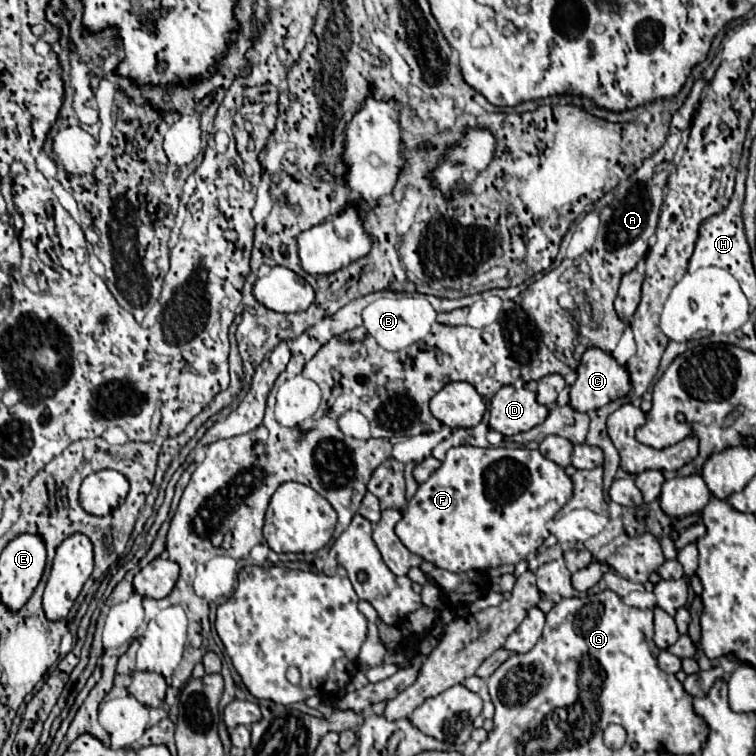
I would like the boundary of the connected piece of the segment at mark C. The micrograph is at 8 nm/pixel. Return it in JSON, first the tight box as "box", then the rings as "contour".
{"box":[569,348,631,412],"contour":[[[589,348],[583,358],[581,364],[577,368],[577,380],[571,386],[569,398],[571,398],[571,408],[577,412],[589,412],[589,410],[597,410],[605,404],[609,404],[611,400],[617,400],[621,396],[625,396],[631,390],[629,384],[629,372],[625,366],[619,366],[617,360],[613,360],[611,354],[599,350],[599,348]]]}

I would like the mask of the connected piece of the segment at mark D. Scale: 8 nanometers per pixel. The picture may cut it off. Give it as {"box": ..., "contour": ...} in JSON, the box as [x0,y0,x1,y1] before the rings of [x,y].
{"box":[491,386,549,436],"contour":[[[503,386],[491,400],[491,428],[503,436],[513,436],[541,424],[549,414],[547,406],[535,400],[535,392],[527,388]]]}

